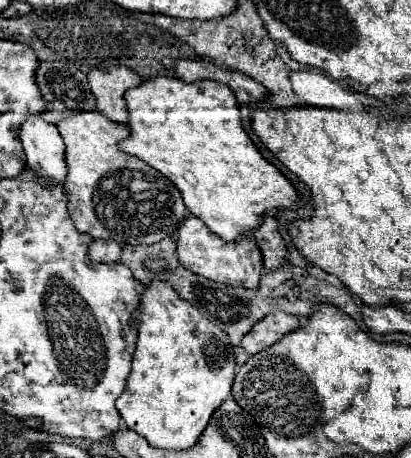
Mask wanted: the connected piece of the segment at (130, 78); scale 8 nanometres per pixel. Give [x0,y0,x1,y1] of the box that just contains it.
[86,66,142,124]

